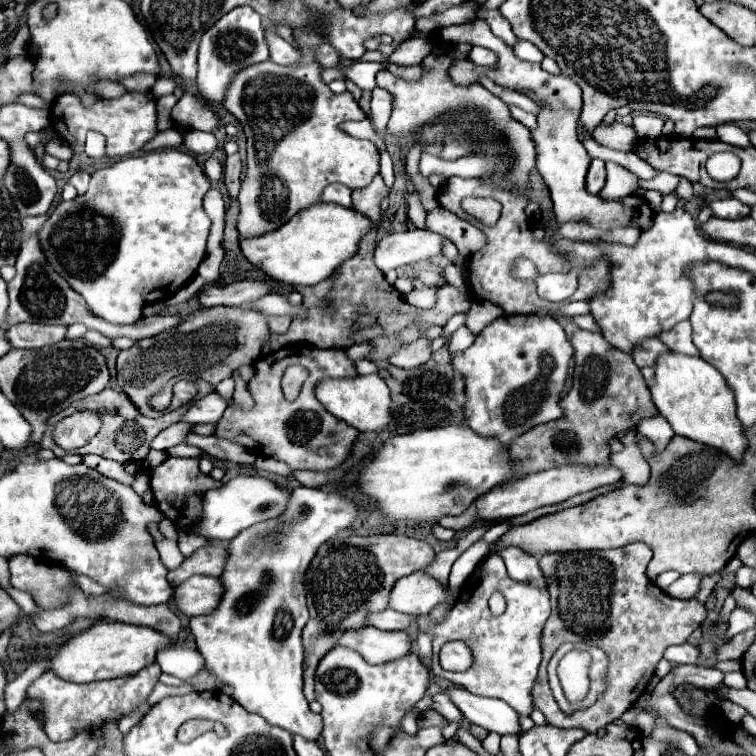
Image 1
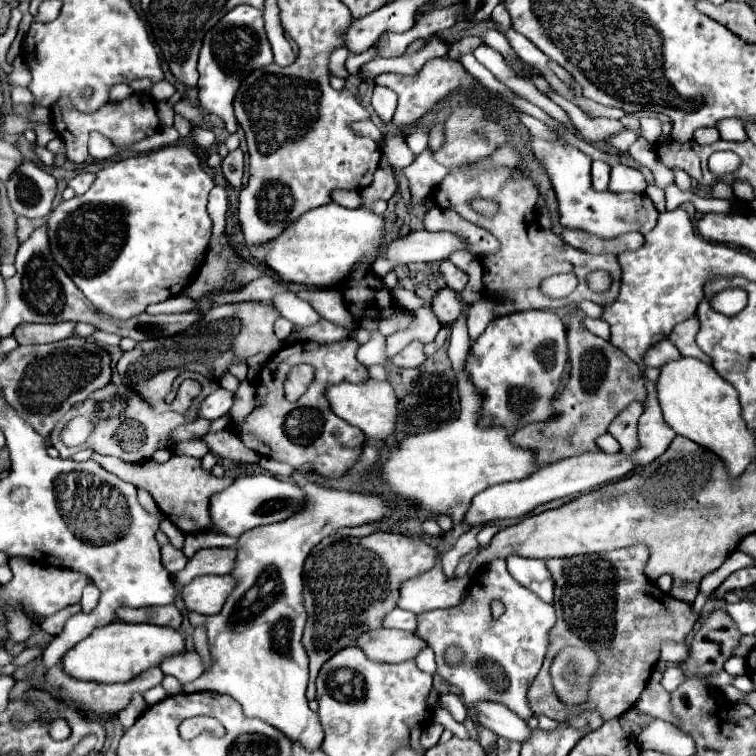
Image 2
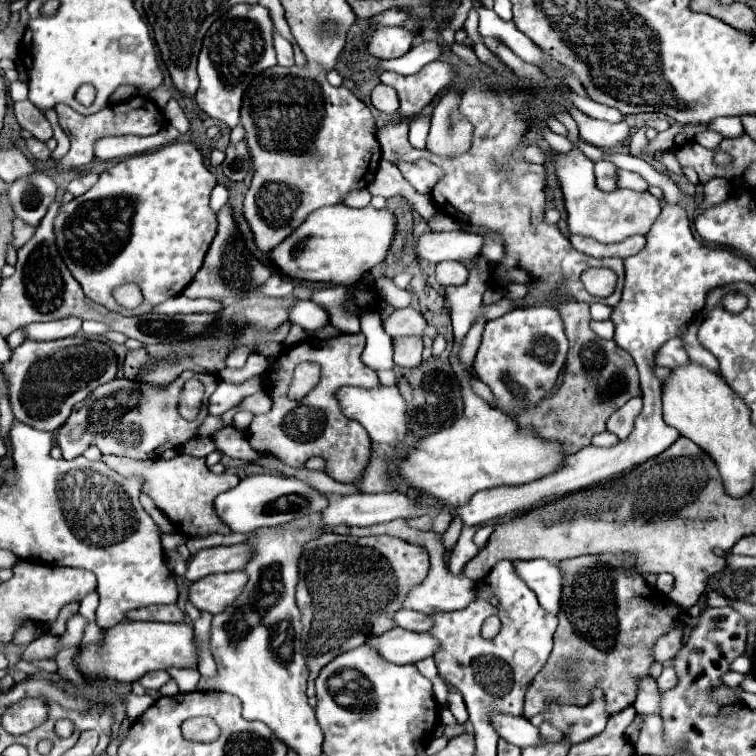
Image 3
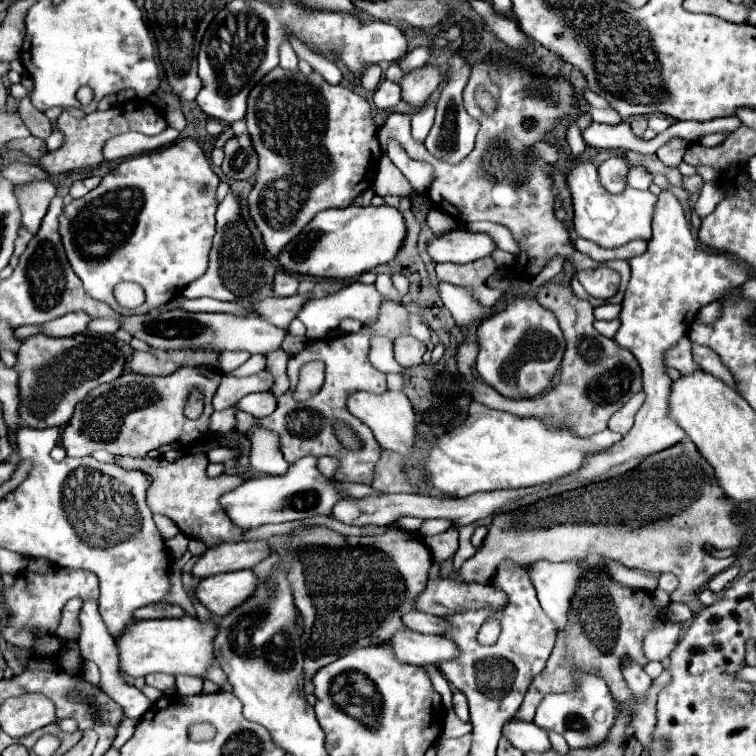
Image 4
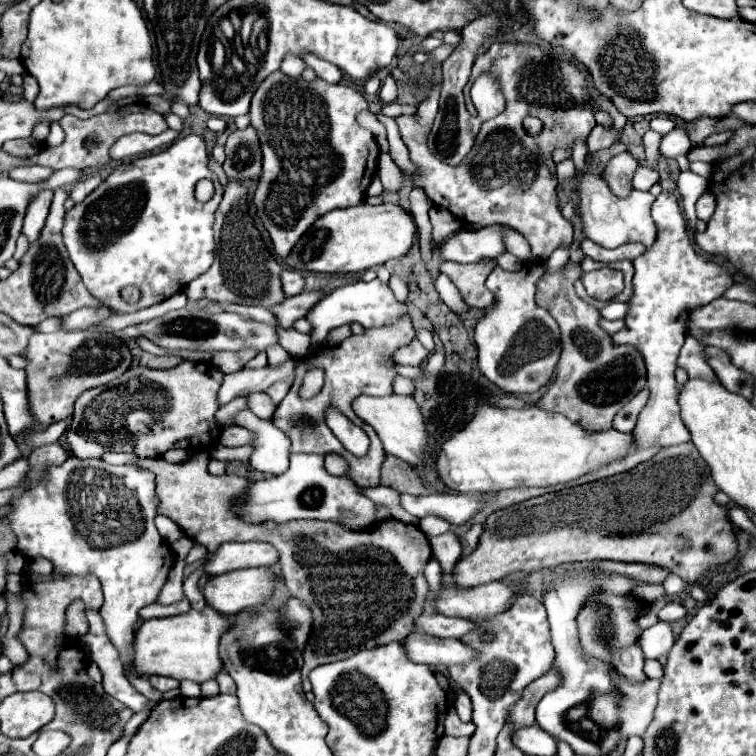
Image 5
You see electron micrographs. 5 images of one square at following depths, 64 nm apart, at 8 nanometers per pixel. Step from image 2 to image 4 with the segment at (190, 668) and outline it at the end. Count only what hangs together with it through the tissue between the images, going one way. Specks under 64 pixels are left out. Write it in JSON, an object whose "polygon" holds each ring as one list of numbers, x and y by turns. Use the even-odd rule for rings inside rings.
{"polygon":[[176,676,176,690,182,696,194,696,202,692,202,680,196,680,192,676]]}

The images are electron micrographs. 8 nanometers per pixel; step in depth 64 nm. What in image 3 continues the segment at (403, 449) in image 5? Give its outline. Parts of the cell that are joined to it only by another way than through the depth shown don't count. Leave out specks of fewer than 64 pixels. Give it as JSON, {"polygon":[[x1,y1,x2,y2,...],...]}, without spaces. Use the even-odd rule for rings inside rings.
{"polygon":[[348,386,348,388,342,388,336,396,340,400,340,408,342,412,360,422,370,438,378,444,388,444,388,446,400,446,408,434,408,410,406,410,406,402,402,398,402,394,398,392,398,388,394,386,380,386,376,390,366,390,366,388,354,388,354,386]]}

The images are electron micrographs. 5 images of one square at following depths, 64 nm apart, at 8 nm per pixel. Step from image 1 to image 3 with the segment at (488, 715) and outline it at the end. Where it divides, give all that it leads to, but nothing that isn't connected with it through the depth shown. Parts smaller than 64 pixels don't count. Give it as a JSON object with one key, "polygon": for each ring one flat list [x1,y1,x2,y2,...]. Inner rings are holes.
{"polygon":[[494,714,492,724,496,732,510,744,518,748,528,748,528,746,538,746,542,744,542,736,536,726,532,726,526,718,522,716,504,716,504,714]]}

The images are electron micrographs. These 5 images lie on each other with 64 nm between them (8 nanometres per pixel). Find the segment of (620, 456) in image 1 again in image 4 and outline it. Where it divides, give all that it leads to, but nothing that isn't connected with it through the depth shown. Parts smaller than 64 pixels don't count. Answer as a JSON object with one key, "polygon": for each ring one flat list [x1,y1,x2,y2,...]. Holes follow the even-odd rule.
{"polygon":[[638,392,636,396,632,396,632,400,628,400,628,404,624,404,624,406,610,418,608,428,612,428,614,432,620,432,620,434,626,434,626,432,632,428,634,416,636,416,636,412,640,410,644,398,646,398,644,392]]}

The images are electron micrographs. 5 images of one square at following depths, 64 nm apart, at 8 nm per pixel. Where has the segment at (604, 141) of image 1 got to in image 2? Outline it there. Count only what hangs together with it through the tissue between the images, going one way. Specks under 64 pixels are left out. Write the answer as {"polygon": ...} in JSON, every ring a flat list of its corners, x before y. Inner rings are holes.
{"polygon":[[622,130,620,134,616,134,616,136,610,138,610,144,612,144,614,148,618,148,620,152,626,152,634,140,636,140,636,132,632,132,632,130]]}

